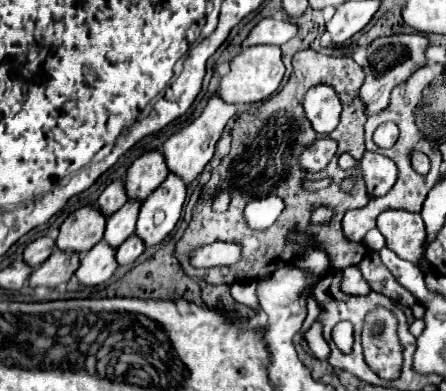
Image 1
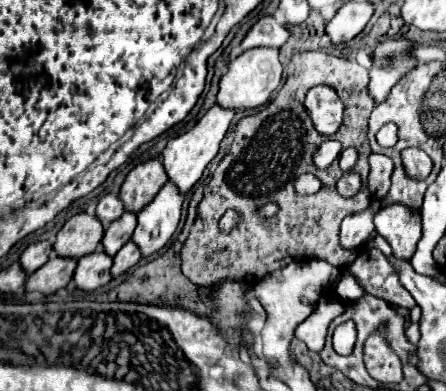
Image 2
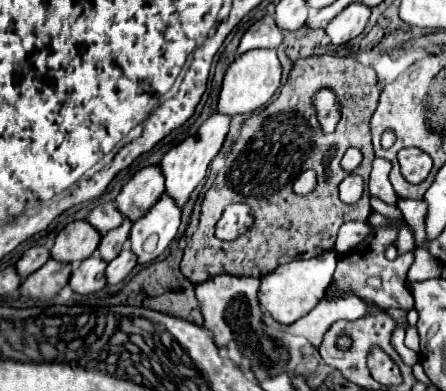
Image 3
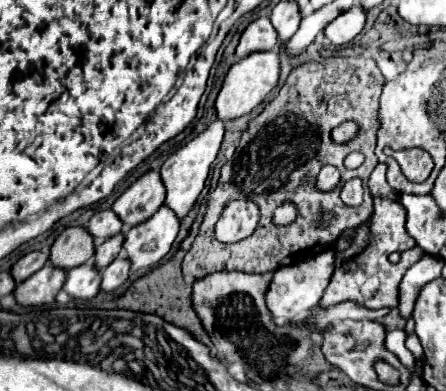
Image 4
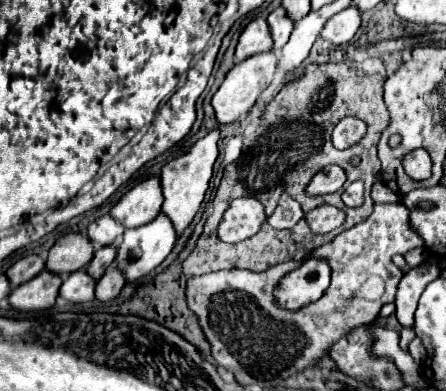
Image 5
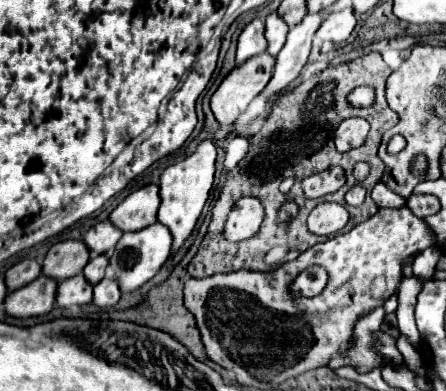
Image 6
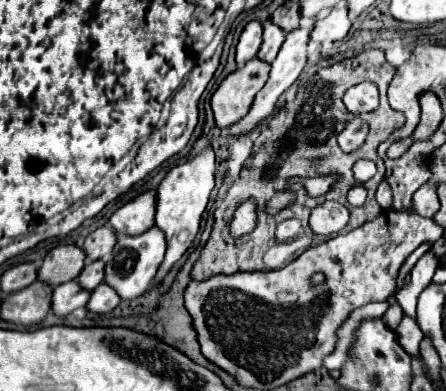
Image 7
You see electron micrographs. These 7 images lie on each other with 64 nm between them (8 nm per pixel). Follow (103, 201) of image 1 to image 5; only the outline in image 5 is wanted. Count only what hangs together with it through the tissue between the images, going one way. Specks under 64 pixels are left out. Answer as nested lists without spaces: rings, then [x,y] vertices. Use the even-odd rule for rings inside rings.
[[[110,214],[94,220],[88,226],[88,238],[96,248],[102,248],[106,244],[114,244],[124,232],[124,226],[120,226],[120,222],[116,222]]]

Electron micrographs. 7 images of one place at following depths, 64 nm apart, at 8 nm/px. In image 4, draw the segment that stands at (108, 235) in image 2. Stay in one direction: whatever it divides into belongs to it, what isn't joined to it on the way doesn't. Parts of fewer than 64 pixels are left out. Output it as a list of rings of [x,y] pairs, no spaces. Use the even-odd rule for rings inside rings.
[[[120,232],[118,236],[112,236],[112,238],[108,238],[108,240],[104,240],[104,244],[100,244],[98,248],[96,248],[96,268],[98,270],[102,270],[102,268],[106,268],[114,258],[118,258],[120,256],[120,252],[122,252],[122,244],[124,244],[124,232]]]

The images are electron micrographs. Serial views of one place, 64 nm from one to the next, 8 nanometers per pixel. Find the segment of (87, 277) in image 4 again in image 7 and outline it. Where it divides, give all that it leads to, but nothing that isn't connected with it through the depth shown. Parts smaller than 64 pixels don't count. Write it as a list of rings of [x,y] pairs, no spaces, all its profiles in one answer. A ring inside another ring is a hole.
[[[70,280],[70,282],[54,286],[52,312],[58,316],[66,316],[76,308],[86,306],[88,300],[90,300],[90,292],[84,292],[84,288],[80,288],[78,280]]]

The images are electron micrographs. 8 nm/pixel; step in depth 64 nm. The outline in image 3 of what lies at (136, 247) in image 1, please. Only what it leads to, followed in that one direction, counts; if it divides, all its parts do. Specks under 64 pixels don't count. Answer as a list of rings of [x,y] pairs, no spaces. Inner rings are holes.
[[[124,248],[106,268],[108,284],[120,284],[134,266],[136,266],[136,256],[132,256],[130,248]]]

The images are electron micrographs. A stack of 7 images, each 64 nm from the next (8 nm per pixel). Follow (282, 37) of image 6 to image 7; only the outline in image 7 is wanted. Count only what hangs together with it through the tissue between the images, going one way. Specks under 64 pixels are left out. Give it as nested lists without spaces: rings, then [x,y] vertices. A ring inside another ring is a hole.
[[[270,18],[262,26],[264,26],[264,42],[262,42],[262,48],[258,52],[258,58],[272,62],[282,46],[282,42],[284,42],[284,30],[276,28],[276,24],[272,24]]]

